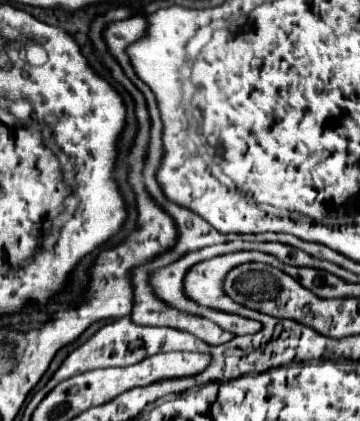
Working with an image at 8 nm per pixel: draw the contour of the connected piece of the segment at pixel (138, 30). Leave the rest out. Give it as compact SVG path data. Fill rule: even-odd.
M129 17L129 19L121 19L121 21L115 21L115 23L109 23L103 31L103 39L107 43L107 51L115 57L115 61L121 65L121 69L125 71L125 75L129 77L129 81L139 89L139 91L145 91L149 93L149 97L145 97L147 101L147 109L153 111L157 109L157 103L155 103L155 97L153 93L149 91L149 87L145 87L141 83L141 79L137 79L133 67L129 65L127 61L127 55L125 55L125 47L133 41L137 41L137 37L141 37L145 33L145 17Z

